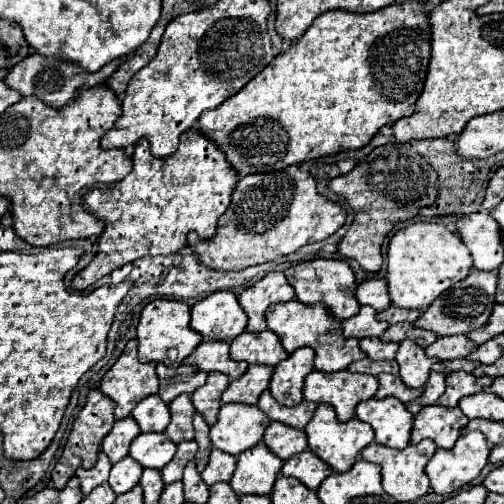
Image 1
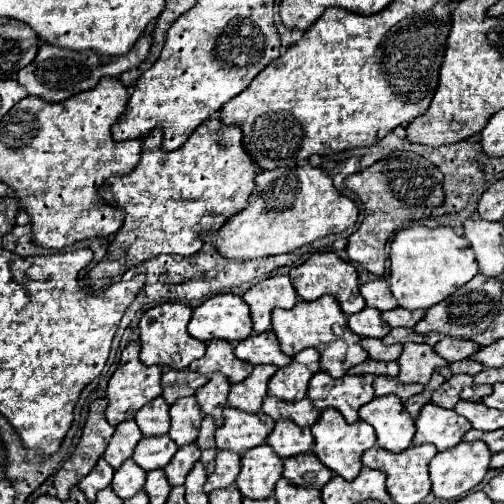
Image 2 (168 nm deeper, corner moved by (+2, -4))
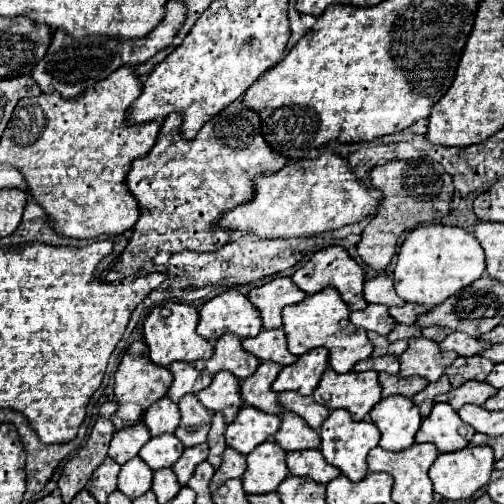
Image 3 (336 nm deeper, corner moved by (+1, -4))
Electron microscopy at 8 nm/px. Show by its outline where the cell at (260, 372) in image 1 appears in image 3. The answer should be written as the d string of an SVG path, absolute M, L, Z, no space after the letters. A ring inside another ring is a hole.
M262 362L258 370L242 382L242 398L246 404L260 408L268 414L284 414L282 404L278 402L278 394L272 390L274 378L280 374L282 366L276 362Z

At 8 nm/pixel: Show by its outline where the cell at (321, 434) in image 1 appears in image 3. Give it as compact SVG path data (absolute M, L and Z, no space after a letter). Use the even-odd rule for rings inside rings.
M332 410L328 420L320 428L320 436L322 436L320 450L322 450L324 458L332 466L336 466L346 478L350 478L352 482L360 482L368 474L366 456L368 456L368 452L372 448L378 446L378 440L380 440L380 430L374 426L374 422L370 422L370 420L356 422L356 420L352 420L350 412L346 412L346 410Z

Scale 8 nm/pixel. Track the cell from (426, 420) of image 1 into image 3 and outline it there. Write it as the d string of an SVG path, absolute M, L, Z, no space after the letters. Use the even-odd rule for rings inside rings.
M436 404L432 414L422 422L416 442L432 442L440 448L440 452L456 452L466 448L472 436L474 428L462 422L462 418L448 404Z

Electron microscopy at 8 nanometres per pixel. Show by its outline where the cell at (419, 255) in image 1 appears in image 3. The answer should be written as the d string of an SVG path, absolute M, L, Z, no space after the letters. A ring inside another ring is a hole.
M420 224L416 226L398 252L394 268L394 286L402 300L432 308L478 280L486 270L484 250L474 234L464 228L444 224Z

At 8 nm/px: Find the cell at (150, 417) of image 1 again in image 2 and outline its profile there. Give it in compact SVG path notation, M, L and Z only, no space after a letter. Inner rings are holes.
M157 396L135 414L135 422L143 436L163 436L169 432L169 406Z

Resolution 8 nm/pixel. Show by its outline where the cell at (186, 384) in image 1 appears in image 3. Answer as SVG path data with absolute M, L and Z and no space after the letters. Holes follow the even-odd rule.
M186 362L170 364L170 372L174 376L174 382L168 390L168 398L174 402L178 402L186 394L196 394L204 390L212 382L210 374L196 370L194 364L186 364Z

